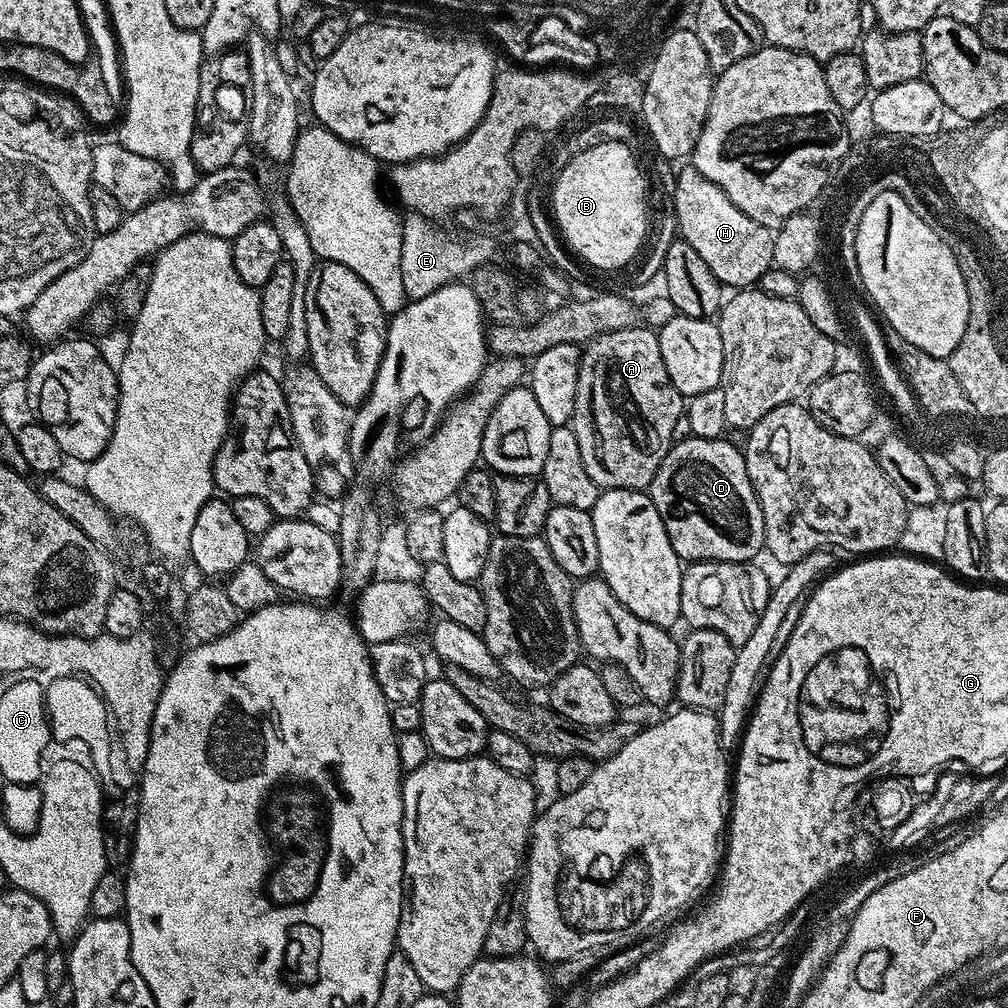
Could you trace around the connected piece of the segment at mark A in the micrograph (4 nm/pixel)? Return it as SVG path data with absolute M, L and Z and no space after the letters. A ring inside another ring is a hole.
M633 326L602 334L588 341L580 357L574 414L577 419L576 437L585 452L586 471L601 490L647 489L654 474L658 474L658 466L662 466L666 454L672 449L674 425L677 424L678 418L684 415L686 407L685 397L681 396L674 382L670 382L670 374L666 374L666 362L662 362L659 335L648 326L641 327Z

